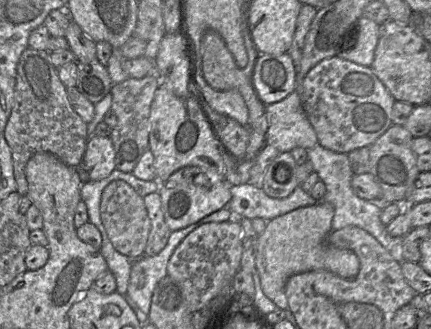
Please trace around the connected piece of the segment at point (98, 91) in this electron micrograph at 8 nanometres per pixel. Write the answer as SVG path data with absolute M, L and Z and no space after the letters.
M98 59L90 63L77 62L77 88L93 104L110 93L113 83Z

